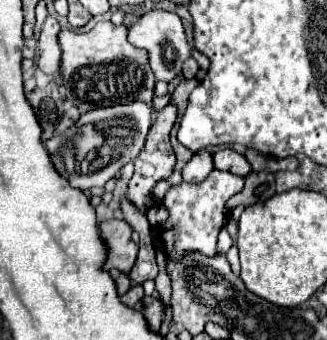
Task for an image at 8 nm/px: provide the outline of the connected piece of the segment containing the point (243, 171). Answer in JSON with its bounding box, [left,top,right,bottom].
[213,148,251,176]

